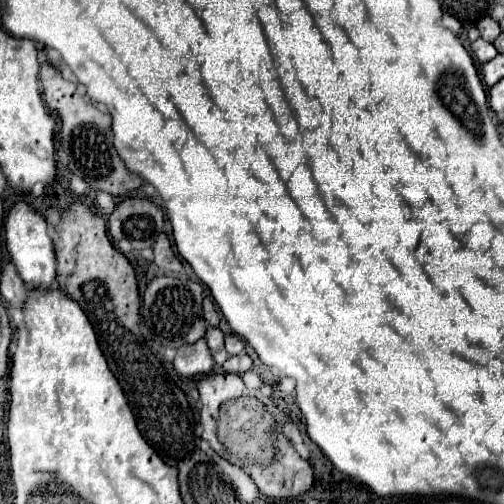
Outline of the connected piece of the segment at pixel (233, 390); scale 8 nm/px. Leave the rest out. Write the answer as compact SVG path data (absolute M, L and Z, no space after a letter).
M209 373L197 383L197 389L201 393L201 403L203 403L199 413L199 421L203 425L203 439L209 441L211 447L215 449L215 427L217 427L219 405L227 399L251 393L247 391L241 377L233 373Z

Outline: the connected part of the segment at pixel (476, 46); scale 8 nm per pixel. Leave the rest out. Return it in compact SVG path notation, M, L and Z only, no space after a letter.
M483 39L473 41L473 43L471 43L471 49L473 49L475 57L477 57L481 63L487 63L487 61L491 61L491 59L497 55L497 49L493 47L493 43L487 43L487 41L483 41Z

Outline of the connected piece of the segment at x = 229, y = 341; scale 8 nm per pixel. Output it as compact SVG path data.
M225 335L225 349L229 355L239 355L245 349L245 343L237 335Z

